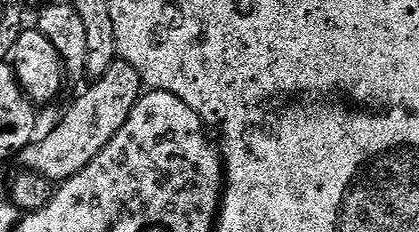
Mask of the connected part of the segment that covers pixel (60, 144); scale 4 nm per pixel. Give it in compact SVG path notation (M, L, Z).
M119 58L108 65L108 73L104 73L104 77L93 80L89 85L91 87L67 109L62 123L56 124L43 139L42 136L35 138L16 156L17 162L22 162L25 170L43 175L55 185L76 177L76 173L87 167L98 156L100 149L104 149L108 141L120 133L120 127L124 121L128 121L132 109L144 94L140 73L136 73L128 61Z

